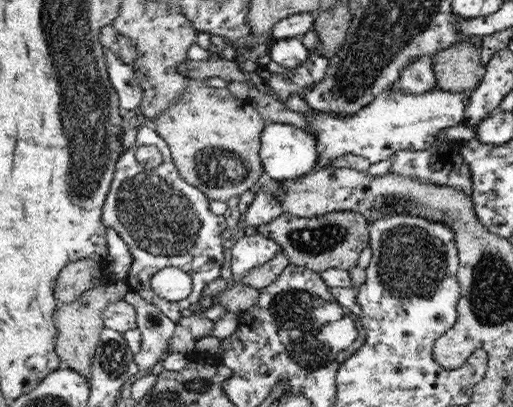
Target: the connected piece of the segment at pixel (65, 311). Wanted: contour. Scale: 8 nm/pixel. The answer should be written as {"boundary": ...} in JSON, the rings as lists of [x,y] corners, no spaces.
{"boundary":[[[127,281],[108,282],[84,291],[74,303],[60,303],[55,320],[59,327],[57,350],[62,359],[82,375],[91,377],[91,367],[94,365],[94,357],[99,347],[100,337],[105,328],[102,312],[112,302],[121,300],[129,292]]]}

